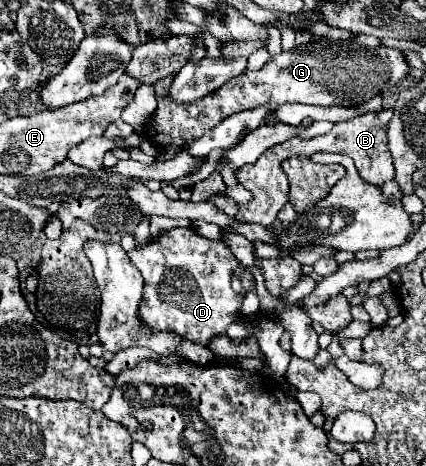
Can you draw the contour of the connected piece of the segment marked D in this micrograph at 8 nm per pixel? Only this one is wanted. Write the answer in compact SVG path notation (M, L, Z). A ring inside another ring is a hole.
M176 227L152 237L144 249L130 251L128 259L144 277L140 315L152 329L170 329L184 339L208 345L214 335L224 333L230 323L240 319L244 295L230 287L238 259L224 243L210 241L192 227Z

